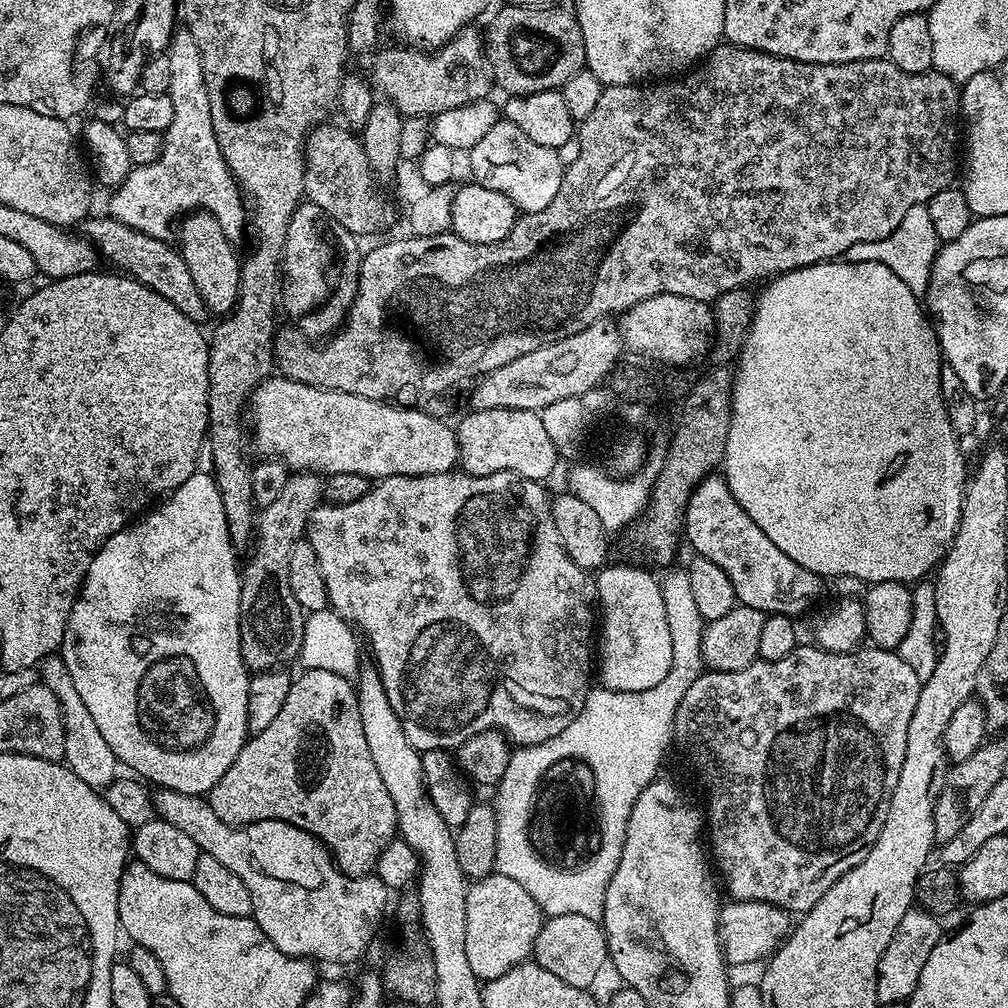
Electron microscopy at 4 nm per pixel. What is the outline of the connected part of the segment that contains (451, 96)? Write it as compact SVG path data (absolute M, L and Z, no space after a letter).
M469 26L460 31L448 44L435 50L421 50L411 46L399 46L384 52L372 64L371 83L377 93L385 92L387 99L400 109L405 117L418 116L435 118L446 110L454 110L454 106L466 106L475 100L483 100L494 88L494 77L490 71L486 40L476 26Z

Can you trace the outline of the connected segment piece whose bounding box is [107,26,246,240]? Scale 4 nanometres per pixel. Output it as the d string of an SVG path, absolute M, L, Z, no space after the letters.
M187 26L177 27L172 34L171 43L168 44L166 55L172 67L167 95L171 96L174 102L174 122L170 122L167 132L163 133L164 152L158 158L158 162L133 167L126 179L111 193L112 201L109 202L107 211L118 222L126 222L126 226L134 226L134 230L142 230L159 240L168 240L173 235L177 221L197 210L219 217L229 225L240 224L243 220L245 223L246 200L228 166L216 134L211 94L208 92L208 76L204 72L204 59L191 29Z

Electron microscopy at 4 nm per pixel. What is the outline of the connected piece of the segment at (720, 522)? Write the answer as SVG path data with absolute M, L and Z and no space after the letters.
M709 474L700 481L700 484L692 490L686 510L684 511L683 535L692 543L691 551L702 558L708 558L726 574L732 585L734 594L739 603L750 606L754 610L771 614L781 612L784 616L800 618L800 615L812 604L812 599L820 592L821 577L815 576L810 570L798 566L794 558L786 558L762 530L758 530L757 524L742 510L742 506L730 494L728 483L723 475Z

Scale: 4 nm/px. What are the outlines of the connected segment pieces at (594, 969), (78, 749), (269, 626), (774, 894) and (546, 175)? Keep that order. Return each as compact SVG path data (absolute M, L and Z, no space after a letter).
M558 914L545 919L533 955L535 964L550 970L550 974L555 974L557 978L562 978L562 982L591 989L604 964L606 968L609 963L610 941L600 920L586 918L583 914Z
M53 654L46 657L38 668L39 679L58 698L58 706L62 710L62 722L64 723L64 759L63 763L67 764L69 770L78 774L86 786L103 790L109 788L113 780L117 779L118 761L114 750L102 738L102 733L90 715L90 710L86 710L86 702L74 690L74 678L70 678L70 670L66 670L66 662L63 655Z
M297 471L295 474L289 475L286 486L282 490L282 494L278 494L278 498L271 500L267 503L268 509L264 513L259 513L258 522L262 524L262 528L258 530L258 536L260 532L260 542L256 550L256 554L253 556L252 561L247 565L246 563L242 568L242 587L240 589L240 598L242 601L242 625L241 625L241 648L245 654L245 663L248 665L249 669L253 673L263 673L269 670L279 669L281 666L288 666L288 664L293 660L293 662L299 661L300 651L304 646L304 621L306 619L306 613L304 607L298 602L298 598L294 594L292 589L292 565L294 563L294 557L297 555L296 543L299 540L303 541L305 539L306 533L308 531L309 525L312 523L312 515L315 514L317 508L320 507L322 501L326 496L326 480L323 475L317 474L315 472L302 472Z
M797 646L790 654L786 654L786 658L757 658L753 664L746 666L746 670L701 672L694 686L690 686L686 694L682 694L682 702L678 702L672 735L675 747L684 751L685 758L692 763L692 768L708 795L706 840L710 845L719 879L722 884L724 879L732 900L766 902L783 908L789 914L803 914L816 905L818 898L822 898L822 894L826 894L826 890L830 890L830 886L834 886L834 882L838 882L842 874L864 860L864 855L880 832L886 797L898 782L898 774L906 758L906 730L910 730L910 718L914 718L914 706L918 706L921 683L920 676L914 674L914 670L906 666L906 662L902 662L899 651L888 651L875 646L860 646L855 651L846 653L827 652L817 646Z
M503 118L482 136L470 149L472 156L472 176L475 183L490 190L498 190L515 202L521 213L541 212L554 202L558 186L562 186L565 165L560 161L560 153L550 146L538 146L531 138L526 138L514 122Z

